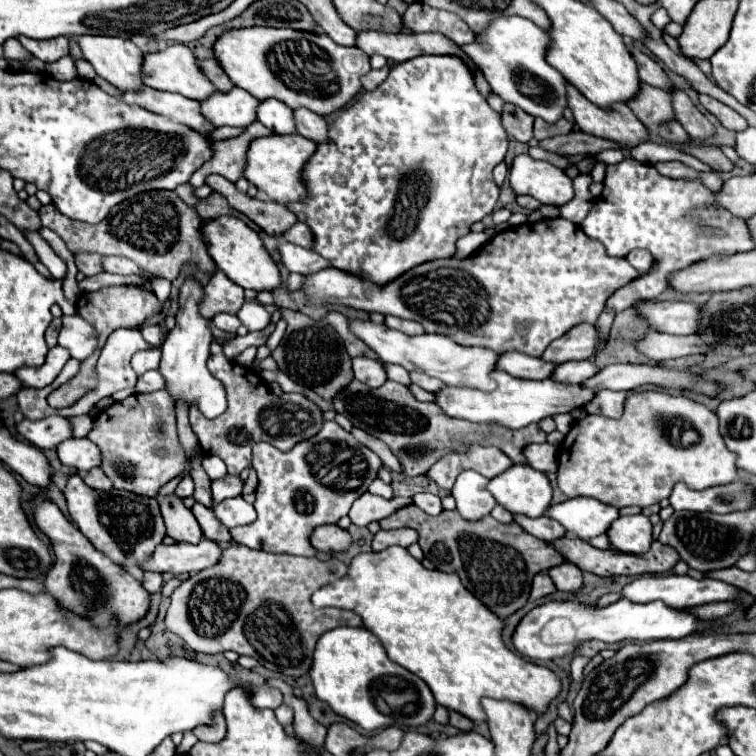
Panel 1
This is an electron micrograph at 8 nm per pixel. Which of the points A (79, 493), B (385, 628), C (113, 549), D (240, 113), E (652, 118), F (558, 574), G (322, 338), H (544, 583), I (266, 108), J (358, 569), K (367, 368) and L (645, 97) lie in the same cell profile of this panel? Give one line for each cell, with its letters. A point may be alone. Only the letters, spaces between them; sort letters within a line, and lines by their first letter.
A C
B J
D
E L
F
G
H
I
K

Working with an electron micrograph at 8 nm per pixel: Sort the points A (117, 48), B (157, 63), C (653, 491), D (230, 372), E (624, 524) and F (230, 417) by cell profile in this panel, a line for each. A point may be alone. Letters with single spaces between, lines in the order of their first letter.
A
B
C
D F
E

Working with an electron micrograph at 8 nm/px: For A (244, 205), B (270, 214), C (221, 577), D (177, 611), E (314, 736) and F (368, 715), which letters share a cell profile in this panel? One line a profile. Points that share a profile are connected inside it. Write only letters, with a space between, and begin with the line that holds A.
A B
C D
E
F

